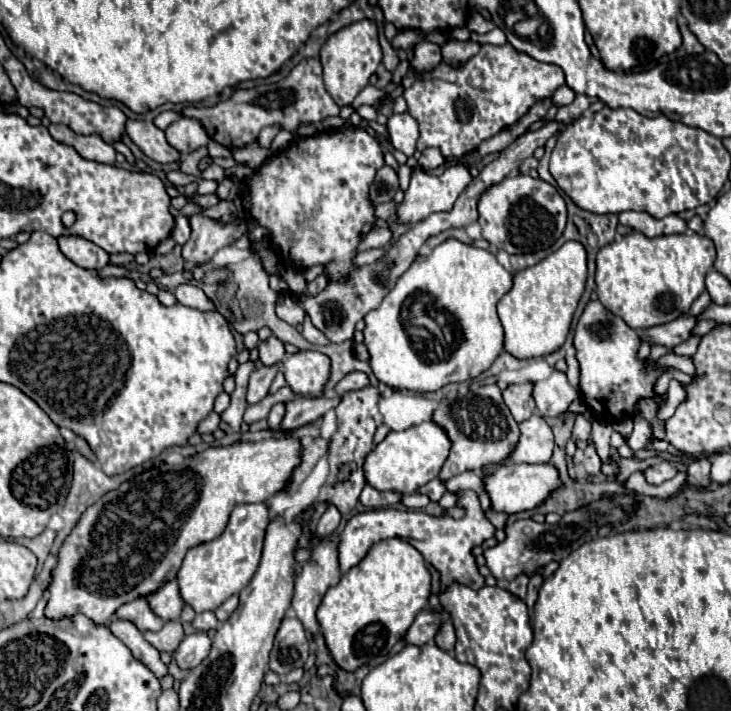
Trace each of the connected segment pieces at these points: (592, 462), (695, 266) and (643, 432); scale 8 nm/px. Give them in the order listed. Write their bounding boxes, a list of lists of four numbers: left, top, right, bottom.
[[583,444,601,476],[597,232,715,330],[627,416,652,450]]

